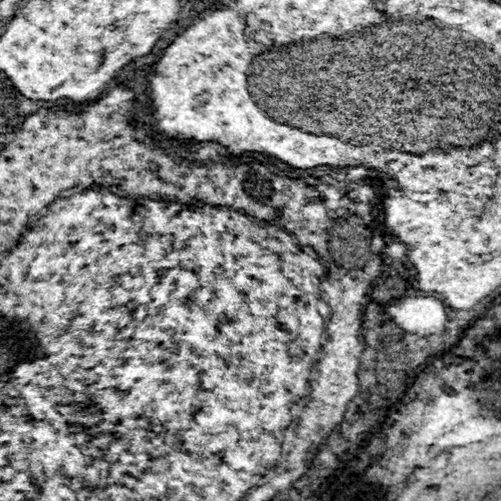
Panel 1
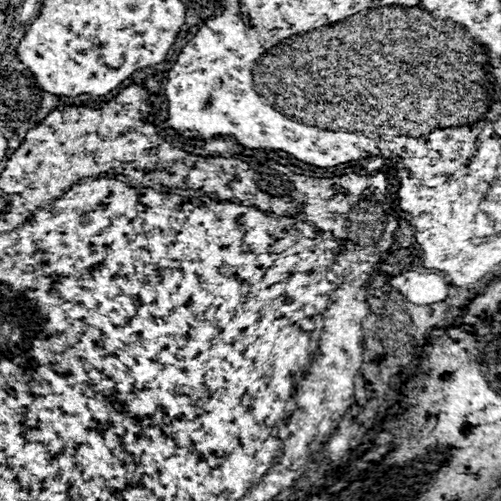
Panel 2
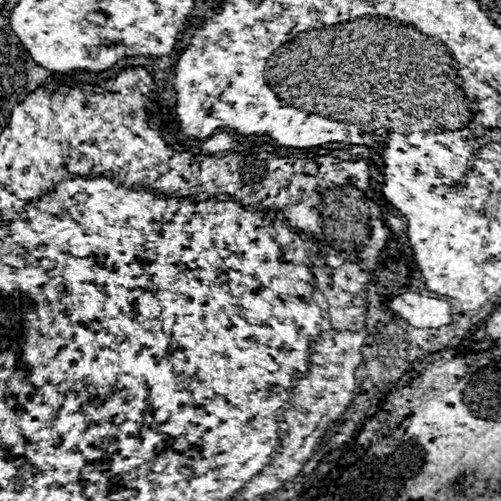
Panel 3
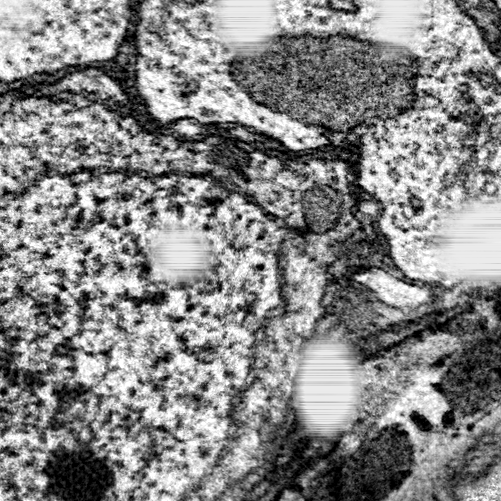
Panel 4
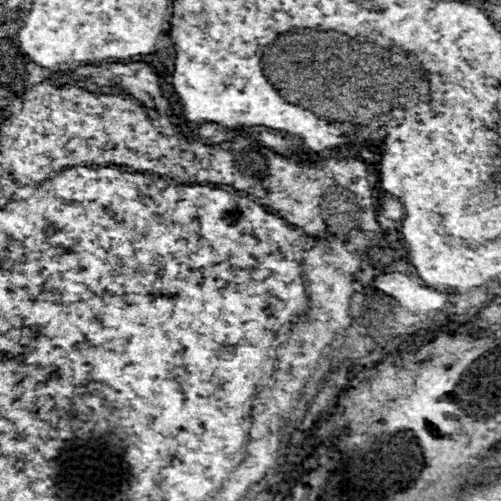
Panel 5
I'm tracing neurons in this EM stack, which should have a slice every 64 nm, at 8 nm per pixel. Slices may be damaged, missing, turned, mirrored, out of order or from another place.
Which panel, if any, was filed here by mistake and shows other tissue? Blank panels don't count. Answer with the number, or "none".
none

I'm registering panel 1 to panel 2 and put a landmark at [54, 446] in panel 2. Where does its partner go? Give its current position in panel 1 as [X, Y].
[13, 447]

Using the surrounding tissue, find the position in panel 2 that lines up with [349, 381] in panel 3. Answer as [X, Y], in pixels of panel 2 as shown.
[348, 362]

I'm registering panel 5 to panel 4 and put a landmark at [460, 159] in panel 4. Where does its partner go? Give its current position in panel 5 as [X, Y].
[493, 167]

